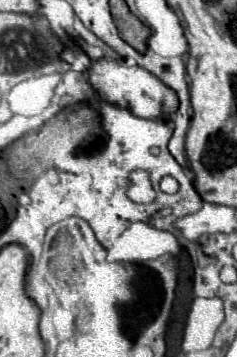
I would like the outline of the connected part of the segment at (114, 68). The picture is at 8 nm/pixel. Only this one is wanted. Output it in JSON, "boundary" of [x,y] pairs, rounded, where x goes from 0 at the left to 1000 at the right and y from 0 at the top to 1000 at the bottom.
{"boundary":[[[405,168],[371,190],[371,224],[380,235],[422,258],[430,275],[489,297],[549,303],[574,325],[624,331],[624,336],[675,336],[684,325],[717,331],[751,308],[751,269],[726,246],[700,246],[684,224],[667,224],[650,207],[616,202],[591,185],[523,185],[481,168]]]}

